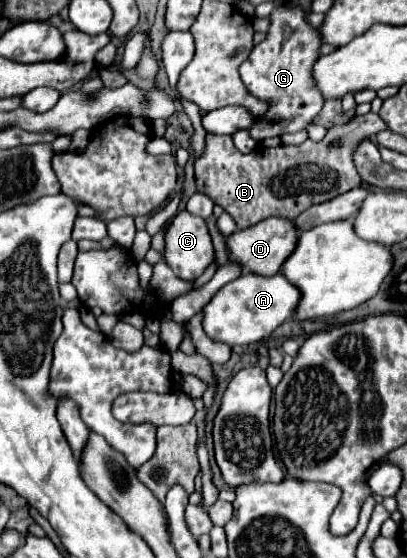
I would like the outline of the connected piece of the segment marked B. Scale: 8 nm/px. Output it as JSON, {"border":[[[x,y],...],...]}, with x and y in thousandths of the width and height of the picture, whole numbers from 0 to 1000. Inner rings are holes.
{"border":[[[931,204],[872,208],[843,226],[813,226],[789,254],[749,251],[740,262],[676,262],[597,276],[572,262],[563,240],[533,244],[509,240],[504,272],[479,287],[479,330],[484,344],[509,348],[533,369],[568,384],[587,412],[622,405],[651,391],[681,387],[725,394],[744,376],[769,366],[803,362],[823,351],[857,344],[862,337],[887,333],[887,315],[872,305],[867,272],[877,262],[946,233],[951,222]],[[833,251],[833,265],[813,265],[808,254]]]}

